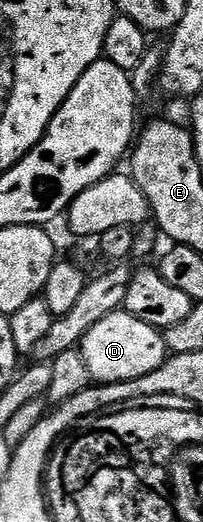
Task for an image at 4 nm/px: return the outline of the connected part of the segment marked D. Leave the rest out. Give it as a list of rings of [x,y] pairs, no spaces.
[[[124,308],[103,316],[103,320],[83,336],[79,349],[83,360],[87,360],[87,372],[91,372],[94,383],[103,386],[139,380],[139,376],[155,372],[167,357],[164,333],[156,326],[131,316]]]

